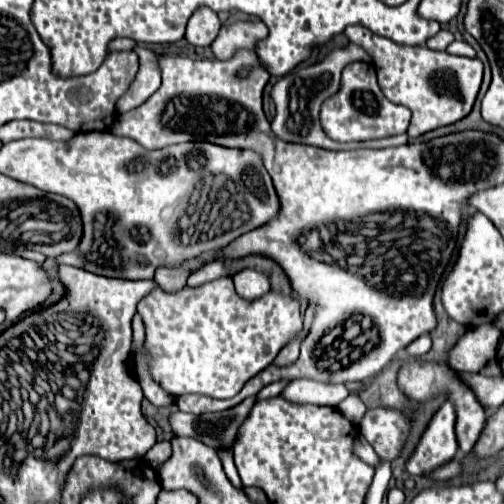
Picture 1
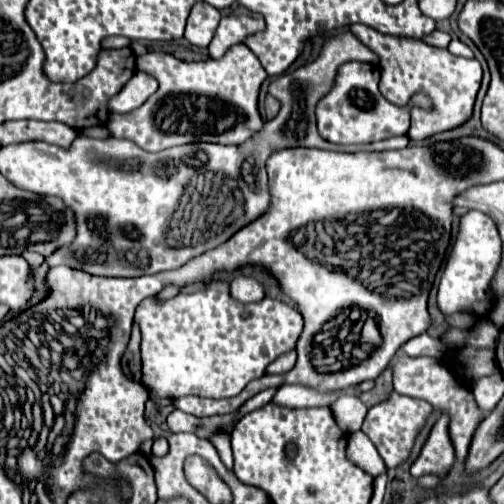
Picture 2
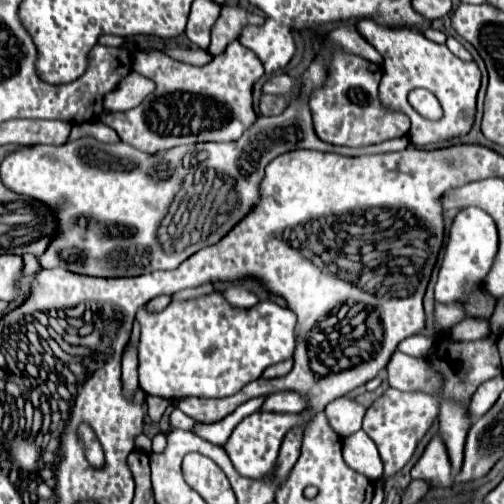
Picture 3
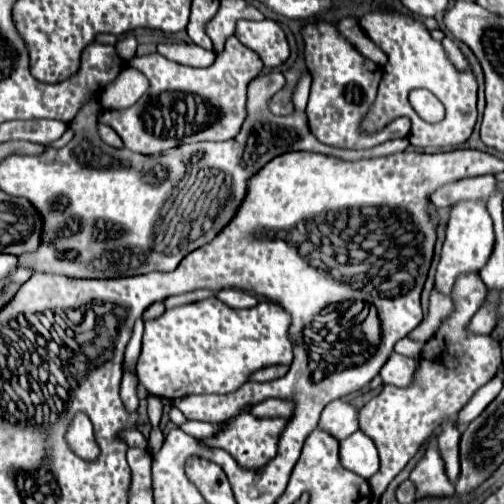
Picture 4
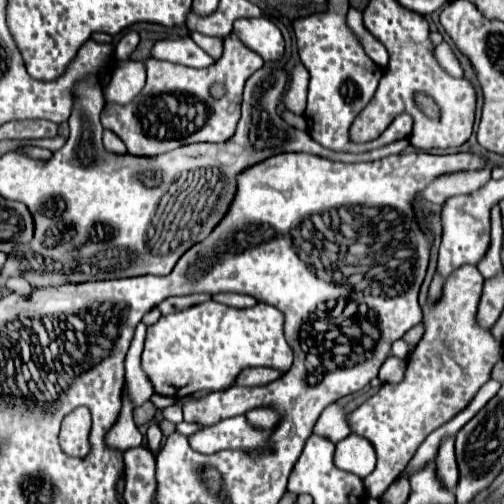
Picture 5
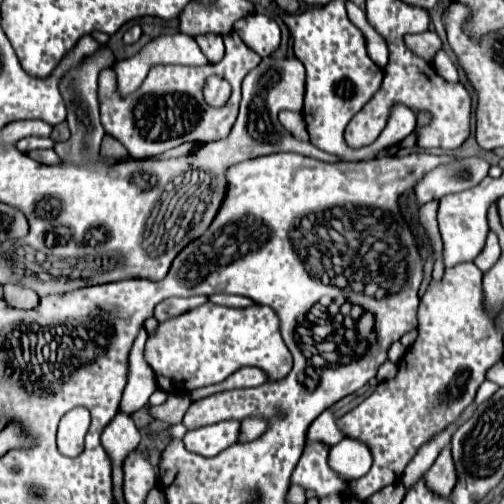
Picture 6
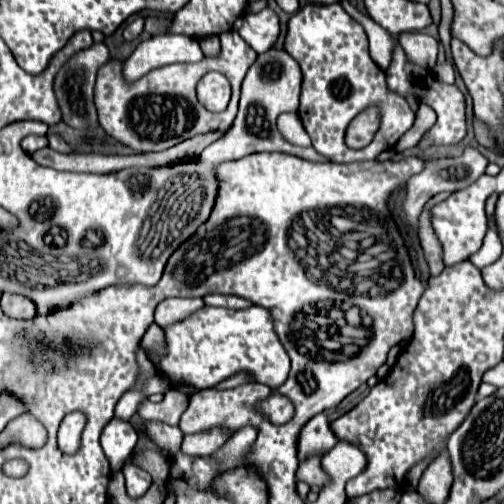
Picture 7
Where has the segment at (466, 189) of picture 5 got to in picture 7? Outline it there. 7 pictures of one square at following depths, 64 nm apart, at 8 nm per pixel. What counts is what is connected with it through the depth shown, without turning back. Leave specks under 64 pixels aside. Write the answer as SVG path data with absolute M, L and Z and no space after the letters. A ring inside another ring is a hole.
M466 148L464 154L460 158L442 158L442 160L428 160L426 168L418 174L418 176L412 176L408 180L408 198L404 202L404 214L406 214L406 220L408 224L418 230L418 216L422 212L422 206L432 198L436 196L438 192L456 192L456 190L462 190L470 184L474 184L484 172L486 172L486 166L488 166L488 160L474 148Z

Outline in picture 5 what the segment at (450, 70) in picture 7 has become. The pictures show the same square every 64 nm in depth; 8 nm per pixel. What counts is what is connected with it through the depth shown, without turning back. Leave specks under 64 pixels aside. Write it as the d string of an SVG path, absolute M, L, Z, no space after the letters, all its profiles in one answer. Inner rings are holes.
M442 42L442 44L436 46L436 58L438 58L440 66L448 74L452 74L456 78L460 78L464 74L462 72L462 66L460 66L460 62L458 62L458 58L456 58L456 54L454 54L454 50L452 50L452 46L448 42Z

